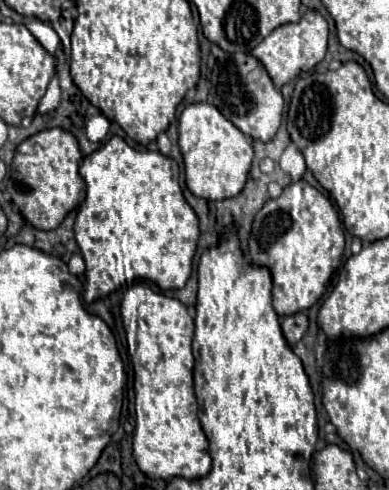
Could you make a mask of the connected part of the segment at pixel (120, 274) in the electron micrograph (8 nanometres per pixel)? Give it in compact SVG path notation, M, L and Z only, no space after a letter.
M115 135L83 159L79 173L87 183L87 199L75 219L75 239L87 265L85 301L91 303L101 299L139 279L153 281L161 289L181 289L191 275L199 239L199 221L183 197L179 185L179 165L159 151L135 151Z

